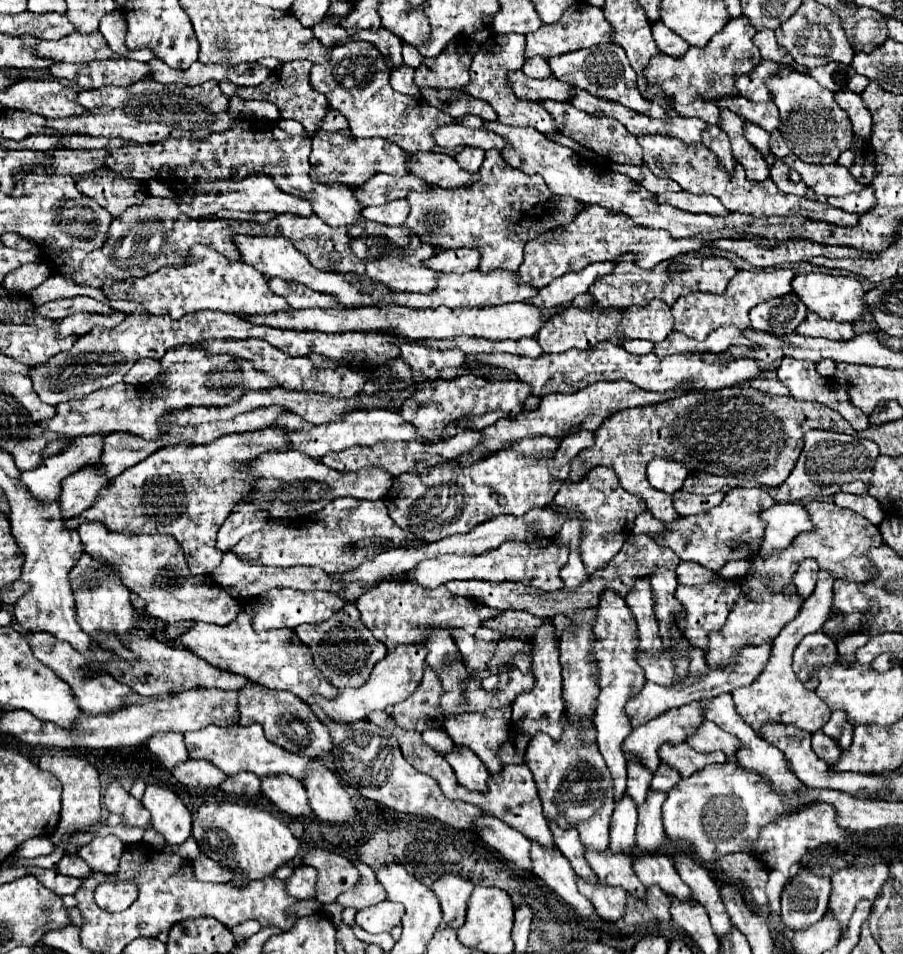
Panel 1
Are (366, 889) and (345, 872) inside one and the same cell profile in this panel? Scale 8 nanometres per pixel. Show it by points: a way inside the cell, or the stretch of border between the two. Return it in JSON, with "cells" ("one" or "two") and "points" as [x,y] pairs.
{"cells":"two","points":[[337,900],[340,893],[353,889],[358,884],[358,881],[361,880],[360,872],[351,860]]}

